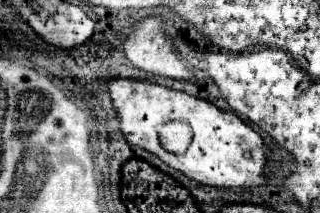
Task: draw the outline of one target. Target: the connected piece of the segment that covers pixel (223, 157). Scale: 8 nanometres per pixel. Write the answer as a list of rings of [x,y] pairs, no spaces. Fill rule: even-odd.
[[[111,78],[107,82],[107,90],[113,100],[113,110],[117,114],[121,134],[127,144],[155,154],[167,166],[179,170],[187,178],[205,186],[251,190],[251,188],[261,188],[265,184],[267,178],[265,168],[269,162],[263,140],[253,128],[249,128],[235,114],[223,112],[215,104],[203,98],[171,90],[159,84],[151,84],[145,80]],[[171,120],[187,120],[193,128],[195,136],[185,154],[161,152],[157,124],[161,126],[161,122],[171,122]]]

